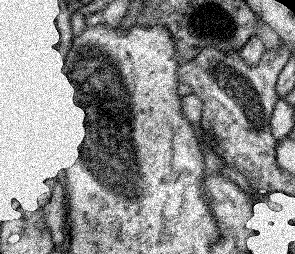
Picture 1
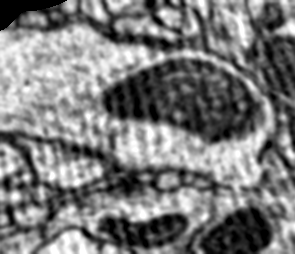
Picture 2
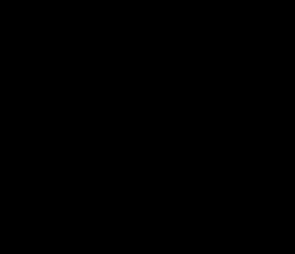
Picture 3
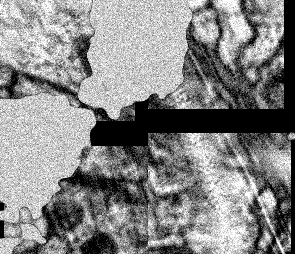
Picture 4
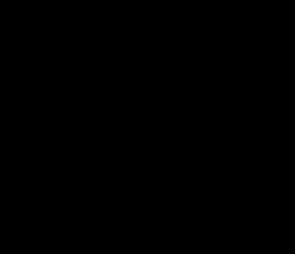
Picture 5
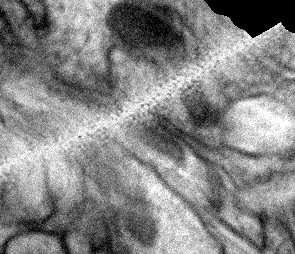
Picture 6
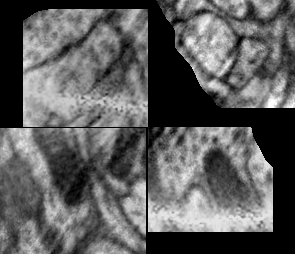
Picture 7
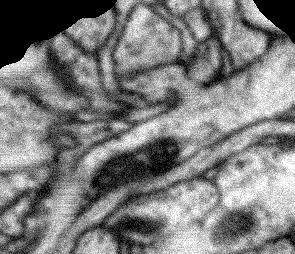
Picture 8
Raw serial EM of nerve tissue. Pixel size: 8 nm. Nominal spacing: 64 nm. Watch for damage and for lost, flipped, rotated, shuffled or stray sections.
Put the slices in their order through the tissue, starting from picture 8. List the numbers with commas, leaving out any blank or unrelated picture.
8, 7, 6, 4, 2, 1

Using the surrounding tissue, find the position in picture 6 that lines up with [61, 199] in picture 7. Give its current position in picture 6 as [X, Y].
[168, 161]

